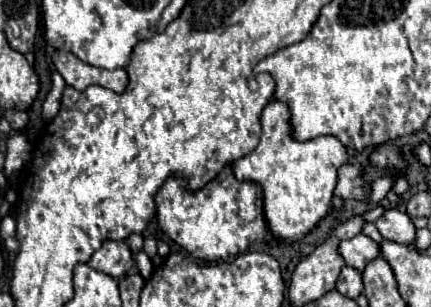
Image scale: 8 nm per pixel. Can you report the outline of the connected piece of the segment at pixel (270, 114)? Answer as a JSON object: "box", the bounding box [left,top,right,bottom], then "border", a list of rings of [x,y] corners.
{"box":[232,101,346,243],"border":[[[270,101],[266,109],[262,111],[260,125],[262,125],[262,135],[258,147],[240,157],[238,161],[232,163],[232,173],[238,181],[254,181],[262,187],[264,191],[264,219],[266,227],[272,239],[282,241],[282,243],[296,243],[304,241],[304,237],[328,215],[330,205],[332,205],[332,195],[336,187],[336,171],[342,163],[346,163],[346,149],[336,137],[316,137],[310,141],[294,141],[290,135],[290,125],[288,125],[288,109],[280,101]]]}

